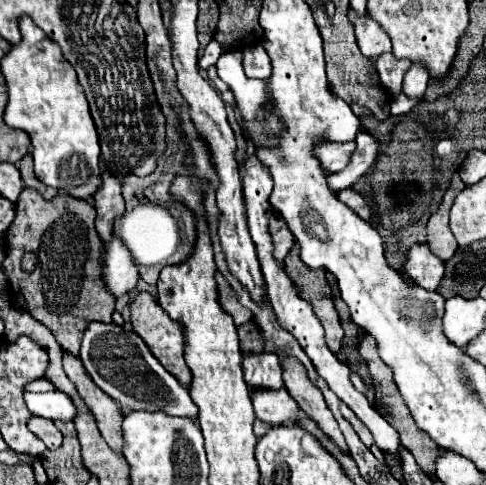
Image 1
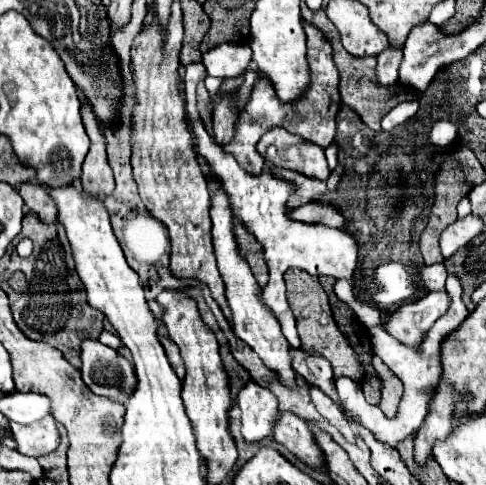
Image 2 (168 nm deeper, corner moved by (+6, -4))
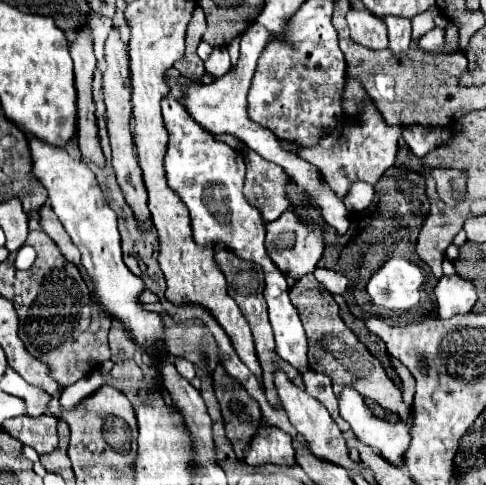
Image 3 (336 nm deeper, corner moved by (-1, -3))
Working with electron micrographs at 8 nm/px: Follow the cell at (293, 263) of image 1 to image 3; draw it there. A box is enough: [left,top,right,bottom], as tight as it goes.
[290,274,410,420]

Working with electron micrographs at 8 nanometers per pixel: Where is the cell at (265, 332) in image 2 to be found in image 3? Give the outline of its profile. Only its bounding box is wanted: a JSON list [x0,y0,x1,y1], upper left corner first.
[274,368,356,468]

